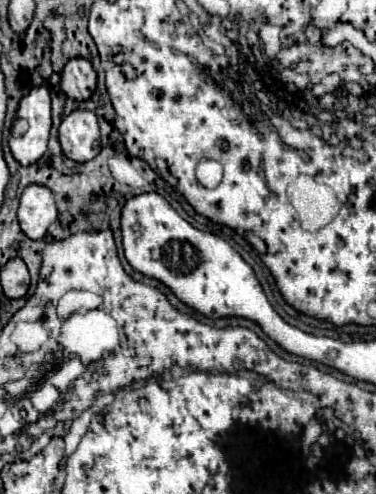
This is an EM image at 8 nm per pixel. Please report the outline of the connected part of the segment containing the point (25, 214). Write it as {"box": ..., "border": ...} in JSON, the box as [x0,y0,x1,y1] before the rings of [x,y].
{"box":[18,184,58,240],"border":[[[28,184],[20,196],[18,208],[18,222],[22,232],[32,240],[40,240],[56,216],[58,210],[52,190],[42,184]]]}

